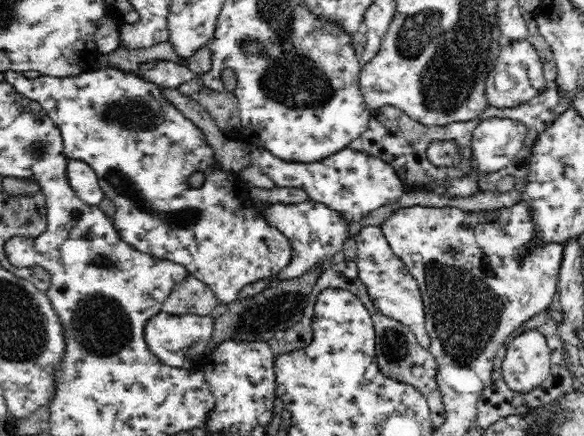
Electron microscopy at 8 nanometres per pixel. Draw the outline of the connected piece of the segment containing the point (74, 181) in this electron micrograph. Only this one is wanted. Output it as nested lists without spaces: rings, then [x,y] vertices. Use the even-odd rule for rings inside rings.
[[[69,160],[66,175],[71,188],[82,202],[91,206],[98,206],[103,202],[105,195],[99,186],[98,176],[86,161]]]

